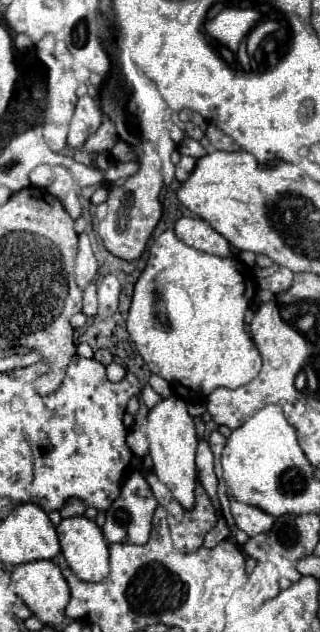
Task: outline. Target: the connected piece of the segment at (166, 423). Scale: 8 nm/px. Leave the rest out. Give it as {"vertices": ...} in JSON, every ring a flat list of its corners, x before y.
{"vertices":[[164,398,148,412,148,442,150,442,150,456,154,460,156,476,172,490,174,498,184,506,190,508,194,504,194,486,196,486,196,428,194,420,186,410,186,402,180,398]]}

